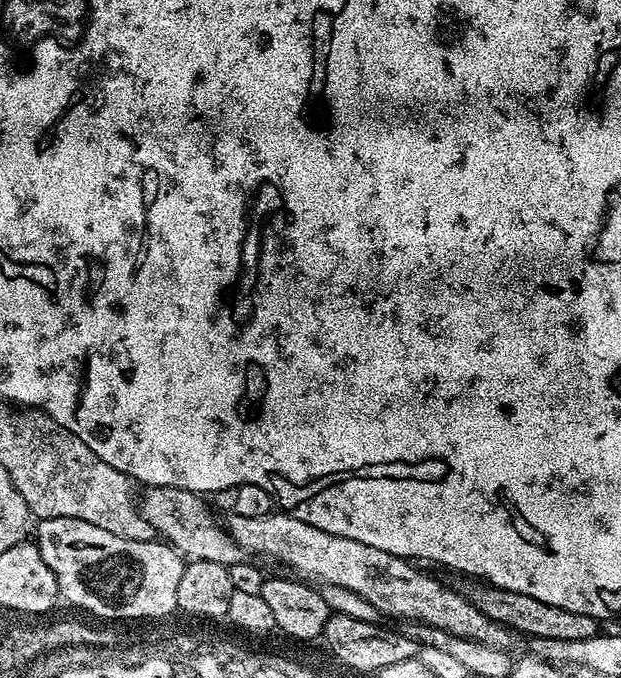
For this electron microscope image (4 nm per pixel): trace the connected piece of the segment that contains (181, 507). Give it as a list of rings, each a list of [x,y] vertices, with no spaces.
[[[174,486],[145,487],[138,500],[140,513],[167,543],[188,560],[205,560],[219,564],[236,564],[242,559],[242,549],[232,540],[223,523],[212,517],[209,501],[199,492]]]

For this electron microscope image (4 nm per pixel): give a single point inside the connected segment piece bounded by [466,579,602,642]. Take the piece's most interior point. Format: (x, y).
(520, 613)

